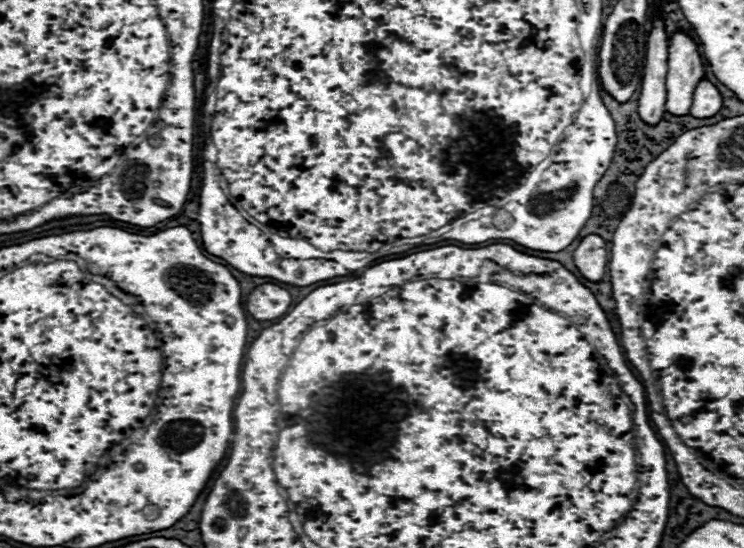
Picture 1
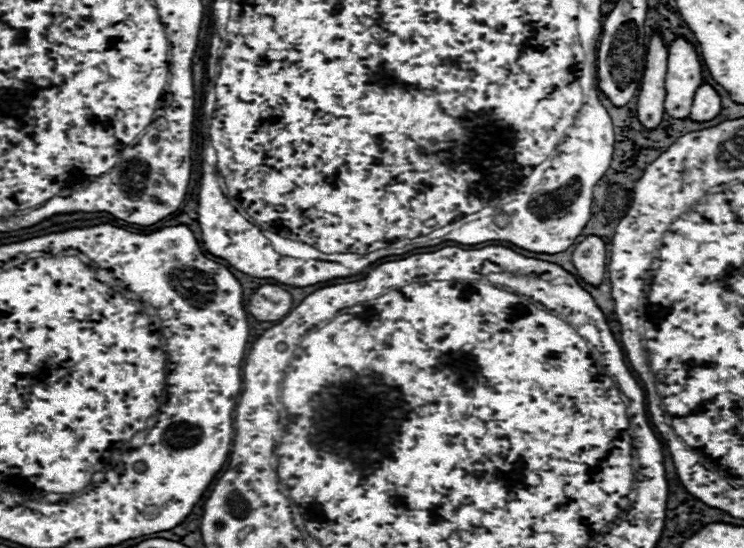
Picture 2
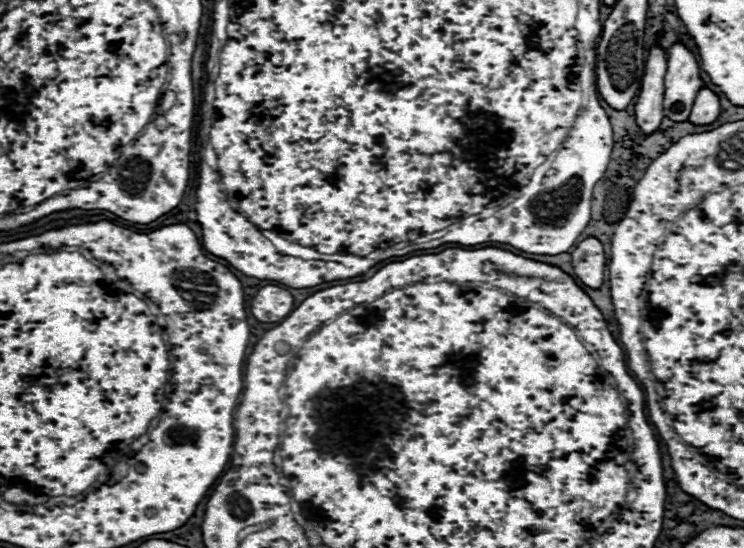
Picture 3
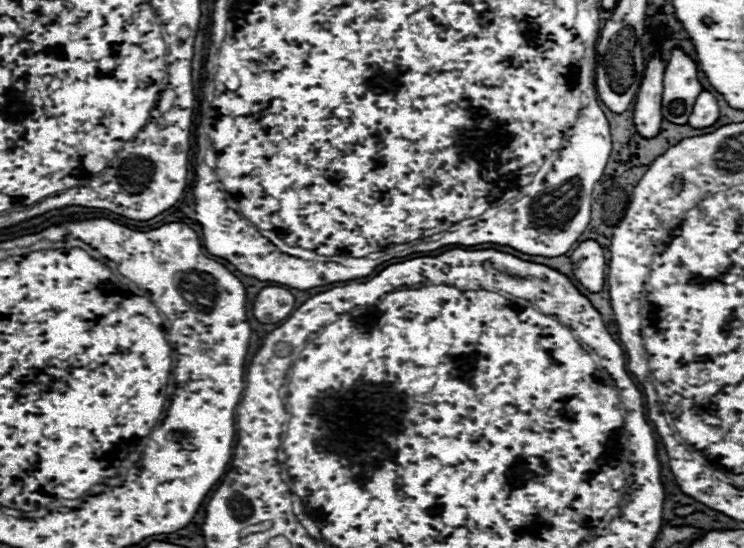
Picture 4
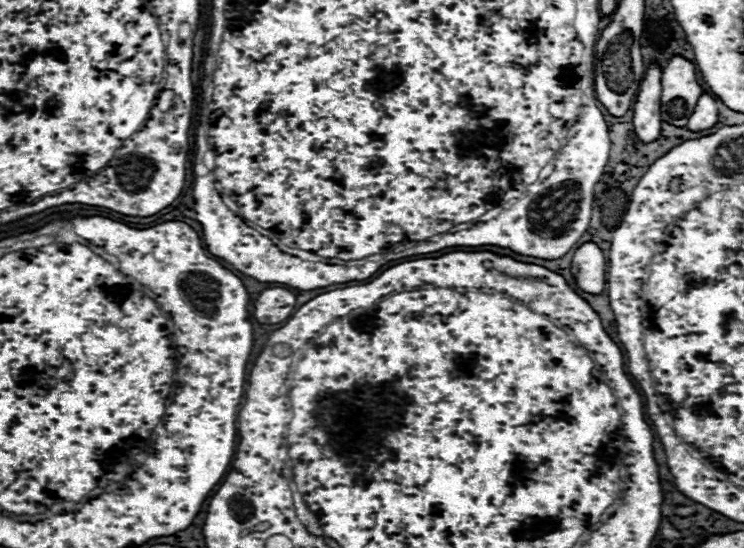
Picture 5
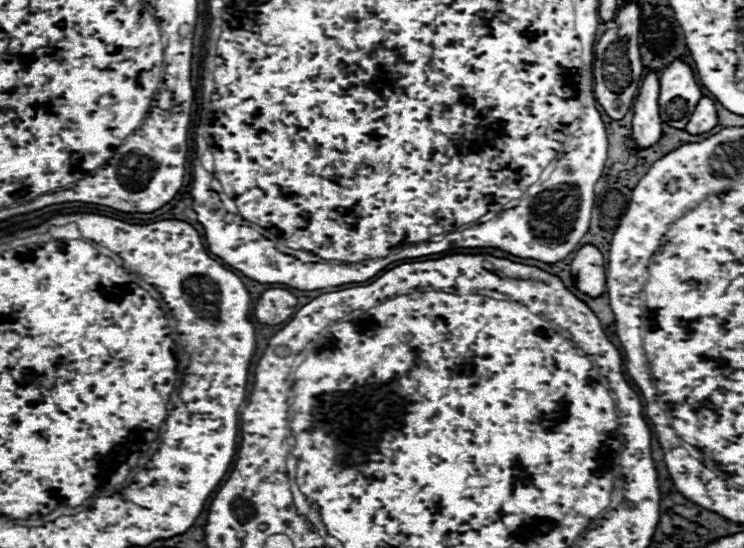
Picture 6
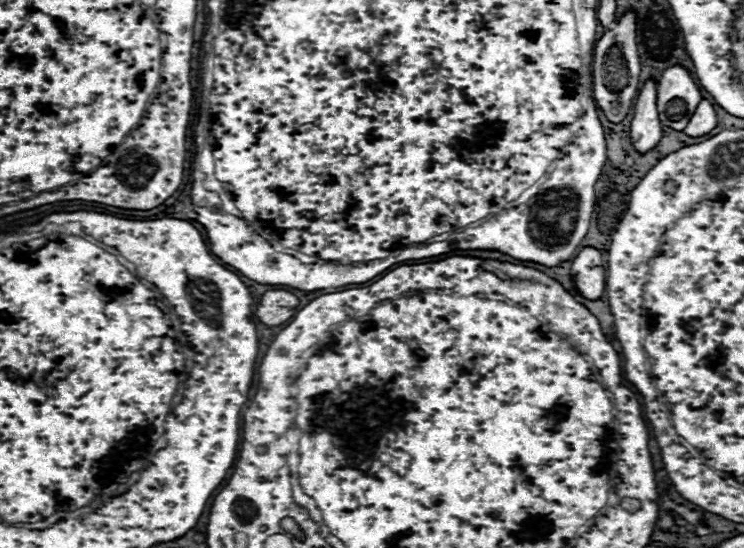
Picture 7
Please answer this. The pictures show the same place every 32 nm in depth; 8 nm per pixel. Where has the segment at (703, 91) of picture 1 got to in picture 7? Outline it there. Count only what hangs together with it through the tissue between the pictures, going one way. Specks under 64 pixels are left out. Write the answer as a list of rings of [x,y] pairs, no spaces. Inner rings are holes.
[[[702,100],[702,102],[698,104],[694,116],[690,118],[688,126],[684,128],[684,134],[692,136],[692,138],[698,138],[698,136],[708,134],[714,126],[716,126],[716,112],[714,112],[714,106],[712,106],[708,100]]]

